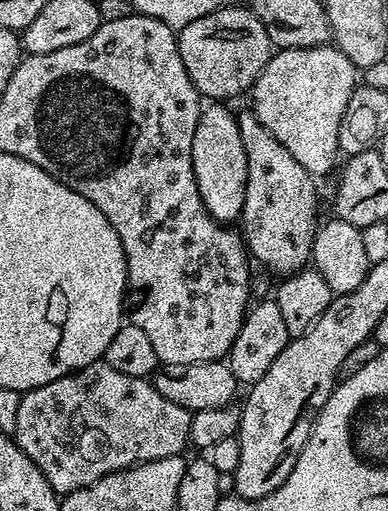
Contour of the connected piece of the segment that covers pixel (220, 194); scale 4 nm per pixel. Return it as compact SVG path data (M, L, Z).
M212 103L201 108L198 127L194 127L194 147L192 148L192 166L202 203L214 220L221 223L235 222L246 199L248 182L248 160L246 147L242 147L242 131L238 131L237 114L227 109L227 104Z

